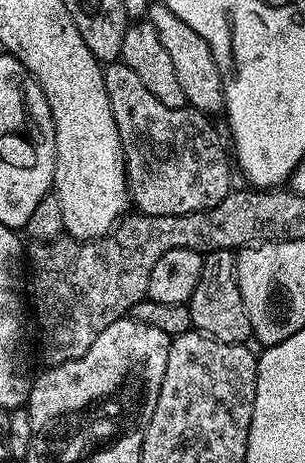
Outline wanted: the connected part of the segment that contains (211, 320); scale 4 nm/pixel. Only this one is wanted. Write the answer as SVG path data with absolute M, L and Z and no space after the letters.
M211 250L203 257L200 284L196 284L196 292L192 292L188 305L192 316L192 327L198 333L228 344L246 344L251 341L248 312L240 296L238 259L235 251Z

